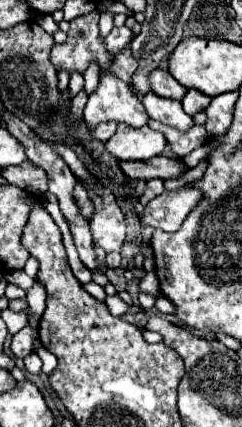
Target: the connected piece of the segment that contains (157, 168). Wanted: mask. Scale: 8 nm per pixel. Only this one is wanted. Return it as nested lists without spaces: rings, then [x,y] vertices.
[[[158,155],[148,161],[118,161],[122,173],[128,179],[172,179],[182,175],[182,161],[180,159],[168,159],[164,155]]]

